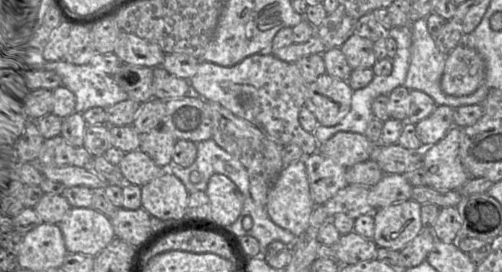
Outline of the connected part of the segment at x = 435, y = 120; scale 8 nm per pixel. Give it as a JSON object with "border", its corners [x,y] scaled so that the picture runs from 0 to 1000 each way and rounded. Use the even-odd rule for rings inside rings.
{"border":[[[871,386],[849,434],[827,456],[829,493],[845,544],[873,526],[906,463],[906,401]]]}

